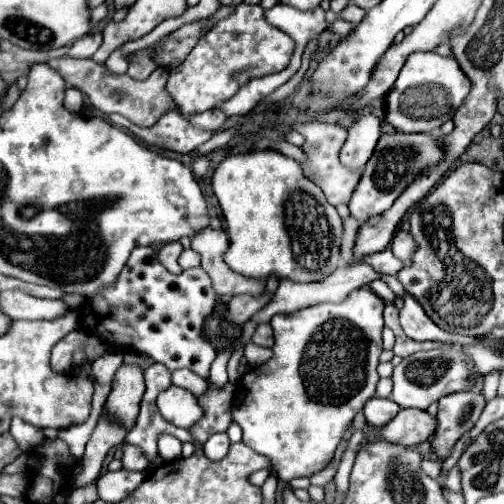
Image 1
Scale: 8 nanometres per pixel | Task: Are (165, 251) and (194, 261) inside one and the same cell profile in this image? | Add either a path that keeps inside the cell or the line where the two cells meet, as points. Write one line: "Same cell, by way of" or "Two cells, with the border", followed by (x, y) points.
Two cells, with the border (183, 249), (182, 254), (179, 258), (180, 267), (182, 267), (183, 270)

